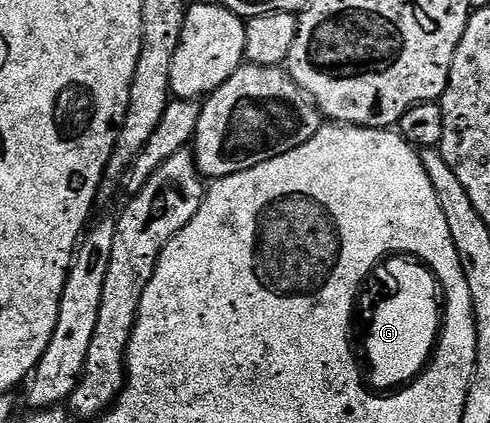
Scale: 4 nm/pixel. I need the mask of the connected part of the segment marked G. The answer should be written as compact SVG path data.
M401 247L377 251L377 255L370 260L369 267L365 268L353 299L352 361L356 362L360 388L368 395L379 398L392 398L393 395L399 395L409 387L419 384L419 381L422 381L429 372L431 363L435 362L446 330L446 323L439 323L439 321L447 321L448 301L446 284L437 285L435 287L437 293L433 297L431 281L442 281L438 269L435 269L422 254Z

